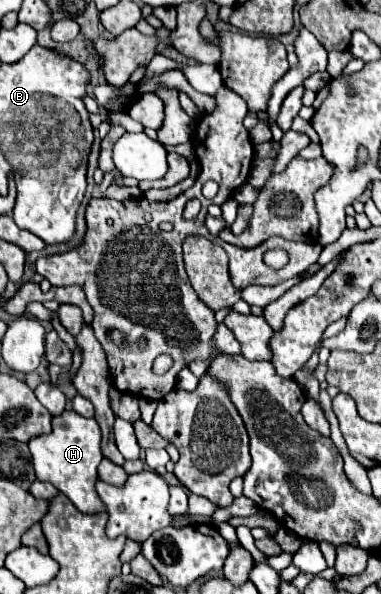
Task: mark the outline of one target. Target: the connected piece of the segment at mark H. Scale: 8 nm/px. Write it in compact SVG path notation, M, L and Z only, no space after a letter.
M64 411L52 419L52 433L36 435L28 441L32 453L32 465L40 481L50 481L60 493L64 493L80 513L106 511L94 489L98 479L98 465L102 461L100 451L100 427L96 419L86 419L76 411Z

